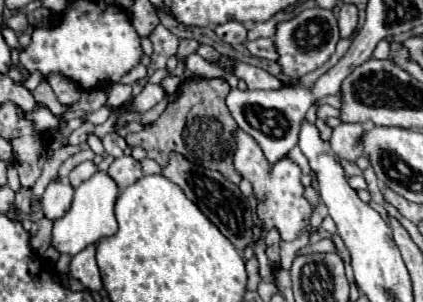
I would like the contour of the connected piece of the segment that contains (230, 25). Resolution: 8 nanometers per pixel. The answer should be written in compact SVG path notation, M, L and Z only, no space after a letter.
M227 21L223 25L217 25L215 27L215 33L217 33L217 37L221 41L231 43L231 45L245 43L247 41L247 29L241 23L237 23L237 21Z

